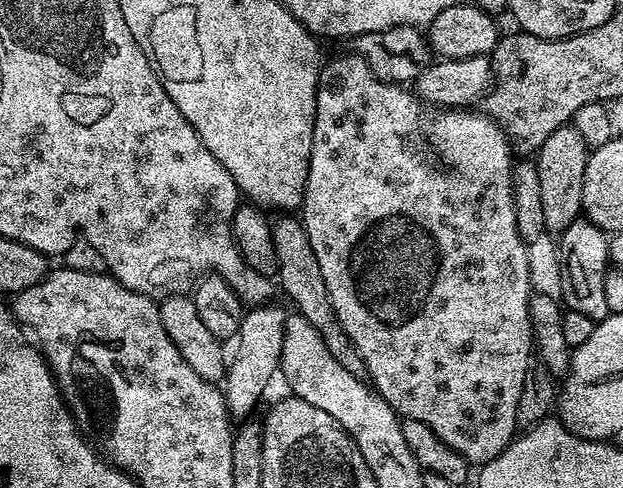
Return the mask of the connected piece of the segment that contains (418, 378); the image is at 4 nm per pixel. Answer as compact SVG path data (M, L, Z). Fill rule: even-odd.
M349 53L329 63L327 60L320 68L316 90L310 169L302 204L302 222L310 237L310 249L314 249L314 257L318 257L322 281L326 281L332 308L342 329L356 346L356 352L362 357L371 386L396 410L397 415L430 425L430 429L434 429L434 433L438 433L450 449L462 453L462 457L472 465L494 461L511 445L518 431L515 417L518 393L522 393L522 380L526 378L526 369L534 355L532 263L528 260L529 244L518 231L512 196L514 147L495 119L478 112L476 109L441 109L433 103L426 103L415 90L379 79L362 55Z

